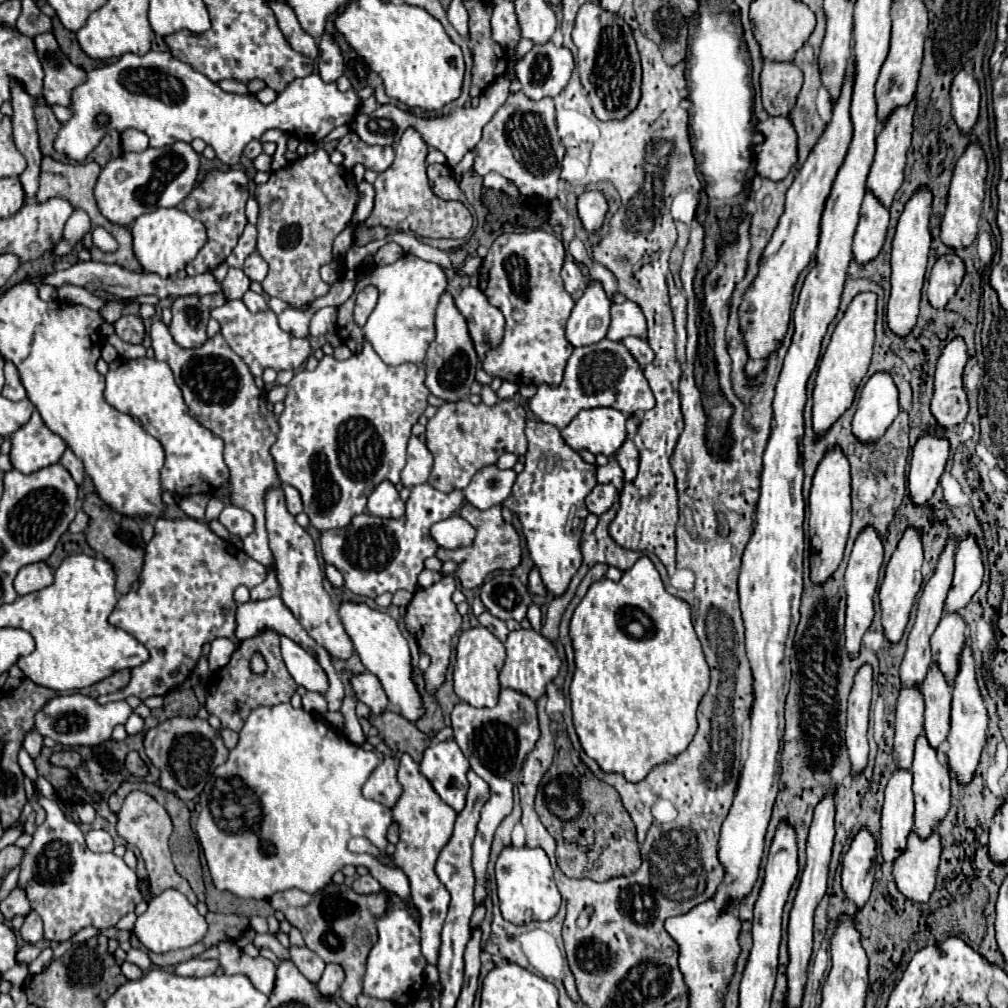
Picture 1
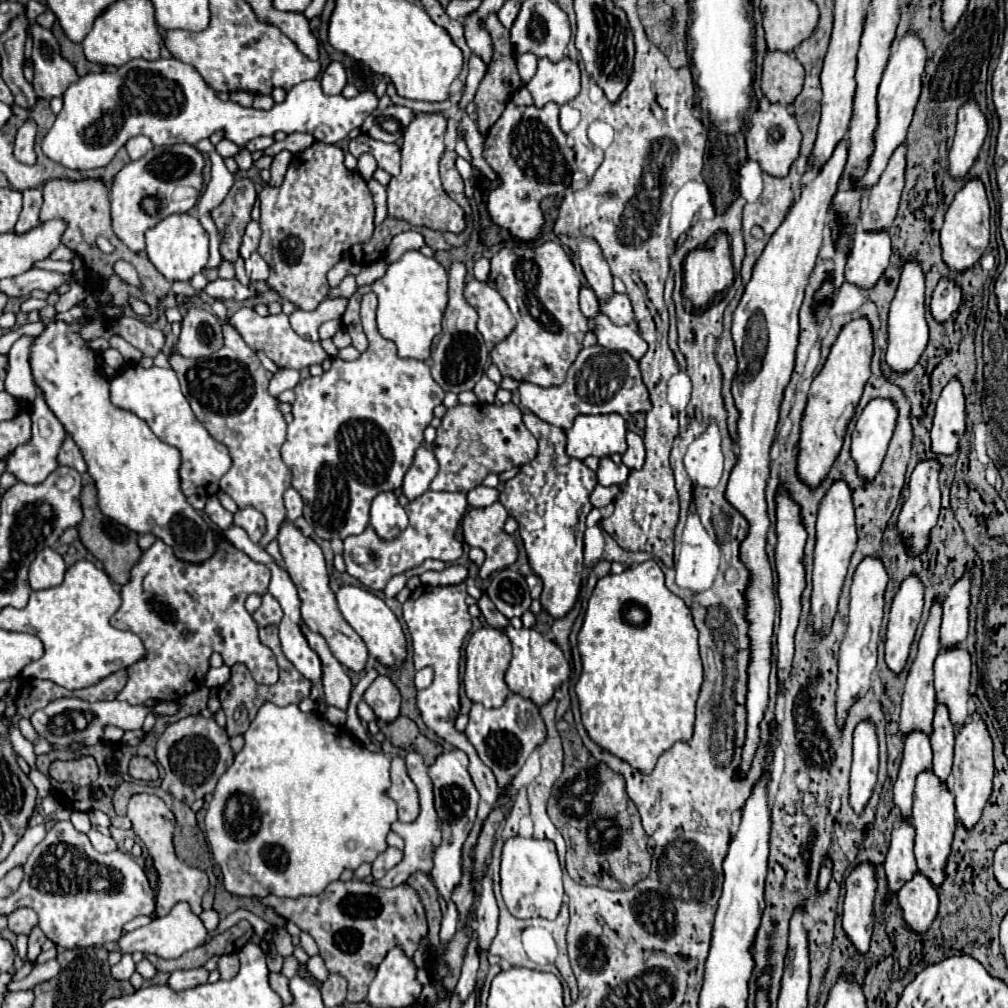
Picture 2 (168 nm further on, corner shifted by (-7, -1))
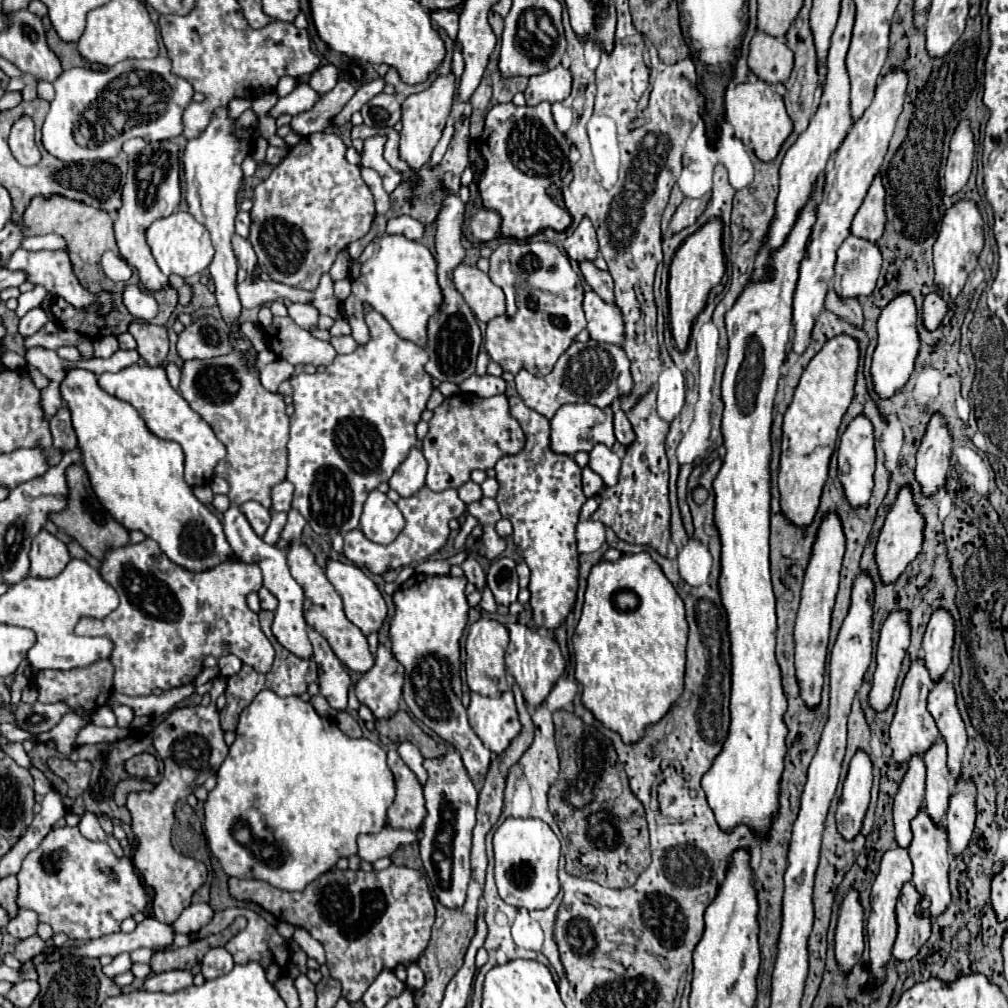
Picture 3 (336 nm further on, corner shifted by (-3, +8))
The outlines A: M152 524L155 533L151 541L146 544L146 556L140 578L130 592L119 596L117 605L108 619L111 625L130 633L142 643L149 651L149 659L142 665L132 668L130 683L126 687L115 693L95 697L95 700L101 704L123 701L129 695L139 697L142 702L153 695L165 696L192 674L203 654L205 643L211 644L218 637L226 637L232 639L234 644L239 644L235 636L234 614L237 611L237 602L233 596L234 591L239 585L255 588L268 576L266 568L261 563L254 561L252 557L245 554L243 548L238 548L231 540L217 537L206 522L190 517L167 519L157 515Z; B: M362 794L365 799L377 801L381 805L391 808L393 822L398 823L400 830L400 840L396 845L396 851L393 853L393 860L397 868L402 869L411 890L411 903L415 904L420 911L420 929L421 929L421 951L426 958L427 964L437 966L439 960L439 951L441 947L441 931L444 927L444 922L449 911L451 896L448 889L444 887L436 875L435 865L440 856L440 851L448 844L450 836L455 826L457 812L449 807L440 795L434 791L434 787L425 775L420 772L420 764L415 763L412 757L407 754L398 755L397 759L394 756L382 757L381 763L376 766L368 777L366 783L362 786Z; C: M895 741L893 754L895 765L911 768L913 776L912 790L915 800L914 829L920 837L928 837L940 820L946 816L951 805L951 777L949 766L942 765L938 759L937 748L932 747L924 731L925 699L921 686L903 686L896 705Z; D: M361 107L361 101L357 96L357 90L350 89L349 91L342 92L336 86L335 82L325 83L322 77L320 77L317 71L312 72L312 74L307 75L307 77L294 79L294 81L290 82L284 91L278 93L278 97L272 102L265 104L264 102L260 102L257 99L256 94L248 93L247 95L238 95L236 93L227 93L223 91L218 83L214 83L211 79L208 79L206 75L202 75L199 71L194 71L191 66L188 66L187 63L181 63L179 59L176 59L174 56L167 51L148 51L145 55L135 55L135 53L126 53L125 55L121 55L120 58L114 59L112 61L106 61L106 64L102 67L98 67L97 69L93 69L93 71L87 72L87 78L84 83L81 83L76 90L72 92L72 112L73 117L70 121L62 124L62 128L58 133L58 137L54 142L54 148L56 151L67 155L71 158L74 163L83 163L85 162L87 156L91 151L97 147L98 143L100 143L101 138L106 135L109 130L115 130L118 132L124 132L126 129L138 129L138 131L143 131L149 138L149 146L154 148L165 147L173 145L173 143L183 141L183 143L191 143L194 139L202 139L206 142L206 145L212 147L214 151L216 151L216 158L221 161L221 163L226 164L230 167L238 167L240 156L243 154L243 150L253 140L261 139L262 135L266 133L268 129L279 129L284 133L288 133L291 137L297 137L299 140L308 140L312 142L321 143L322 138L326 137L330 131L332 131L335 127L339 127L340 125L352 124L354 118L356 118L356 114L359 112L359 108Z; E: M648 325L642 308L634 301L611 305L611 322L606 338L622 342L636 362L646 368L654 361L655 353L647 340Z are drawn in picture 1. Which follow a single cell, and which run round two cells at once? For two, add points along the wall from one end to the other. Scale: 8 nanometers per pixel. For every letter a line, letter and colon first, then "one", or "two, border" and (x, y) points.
A: one
B: two, border (397, 758), (396, 777), (400, 785), (400, 794), (393, 808)
C: two, border (924, 734), (922, 733), (914, 741), (911, 767)
D: one
E: two, border (646, 339), (630, 335), (620, 341)

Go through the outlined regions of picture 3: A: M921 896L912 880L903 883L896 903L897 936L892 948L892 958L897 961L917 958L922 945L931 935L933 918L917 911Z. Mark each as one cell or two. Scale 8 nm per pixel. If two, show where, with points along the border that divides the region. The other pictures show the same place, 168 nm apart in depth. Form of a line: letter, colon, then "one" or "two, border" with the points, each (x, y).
A: one

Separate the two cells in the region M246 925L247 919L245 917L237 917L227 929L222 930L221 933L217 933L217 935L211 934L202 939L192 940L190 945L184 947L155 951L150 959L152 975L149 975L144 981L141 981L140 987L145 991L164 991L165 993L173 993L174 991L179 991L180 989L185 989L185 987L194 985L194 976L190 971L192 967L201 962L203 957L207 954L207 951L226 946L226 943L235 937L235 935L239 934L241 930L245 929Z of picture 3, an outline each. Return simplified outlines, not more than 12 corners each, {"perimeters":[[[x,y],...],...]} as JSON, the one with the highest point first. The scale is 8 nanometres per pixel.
{"perimeters":[[[237,917],[217,935],[192,940],[184,947],[155,951],[152,974],[191,970],[207,951],[226,943],[245,929]],[[174,969],[141,981],[145,991],[173,993],[193,984],[190,970]]]}

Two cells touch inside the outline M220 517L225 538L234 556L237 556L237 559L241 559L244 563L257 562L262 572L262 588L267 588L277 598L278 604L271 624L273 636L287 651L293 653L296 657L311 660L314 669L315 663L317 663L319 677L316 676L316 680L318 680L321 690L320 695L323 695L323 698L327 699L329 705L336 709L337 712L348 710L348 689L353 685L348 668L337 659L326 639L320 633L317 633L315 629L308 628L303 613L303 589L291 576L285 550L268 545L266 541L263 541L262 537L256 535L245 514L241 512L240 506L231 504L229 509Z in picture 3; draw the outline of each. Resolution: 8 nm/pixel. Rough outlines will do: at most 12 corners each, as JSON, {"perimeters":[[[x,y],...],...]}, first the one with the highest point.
{"perimeters":[[[240,506],[220,517],[234,556],[257,562],[277,598],[273,636],[311,660],[304,593],[285,550],[256,535]],[[308,628],[316,680],[337,712],[348,710],[353,685],[329,643]]]}

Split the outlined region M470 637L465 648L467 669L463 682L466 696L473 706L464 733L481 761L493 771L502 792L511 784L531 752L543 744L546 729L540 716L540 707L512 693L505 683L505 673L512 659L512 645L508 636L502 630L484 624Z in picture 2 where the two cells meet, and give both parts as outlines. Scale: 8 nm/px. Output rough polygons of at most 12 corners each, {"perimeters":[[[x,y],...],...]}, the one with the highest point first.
{"perimeters":[[[486,624],[465,648],[466,696],[500,708],[511,641]],[[515,693],[472,705],[464,733],[502,792],[545,741],[540,707]]]}

